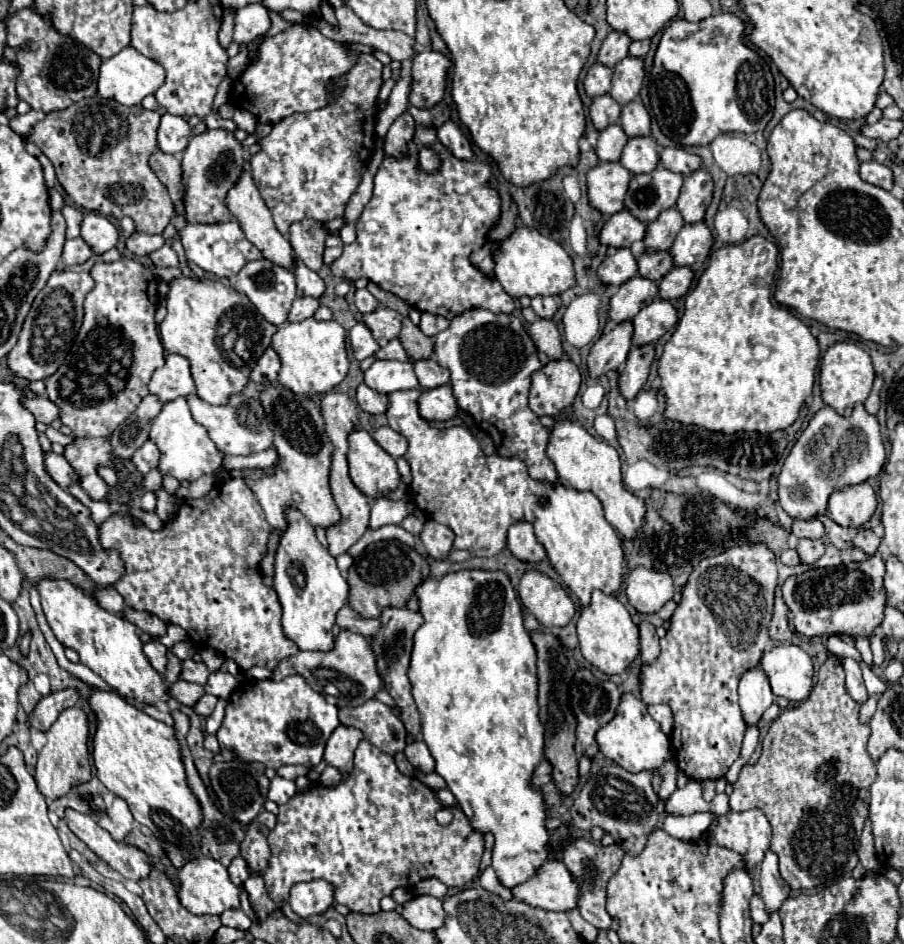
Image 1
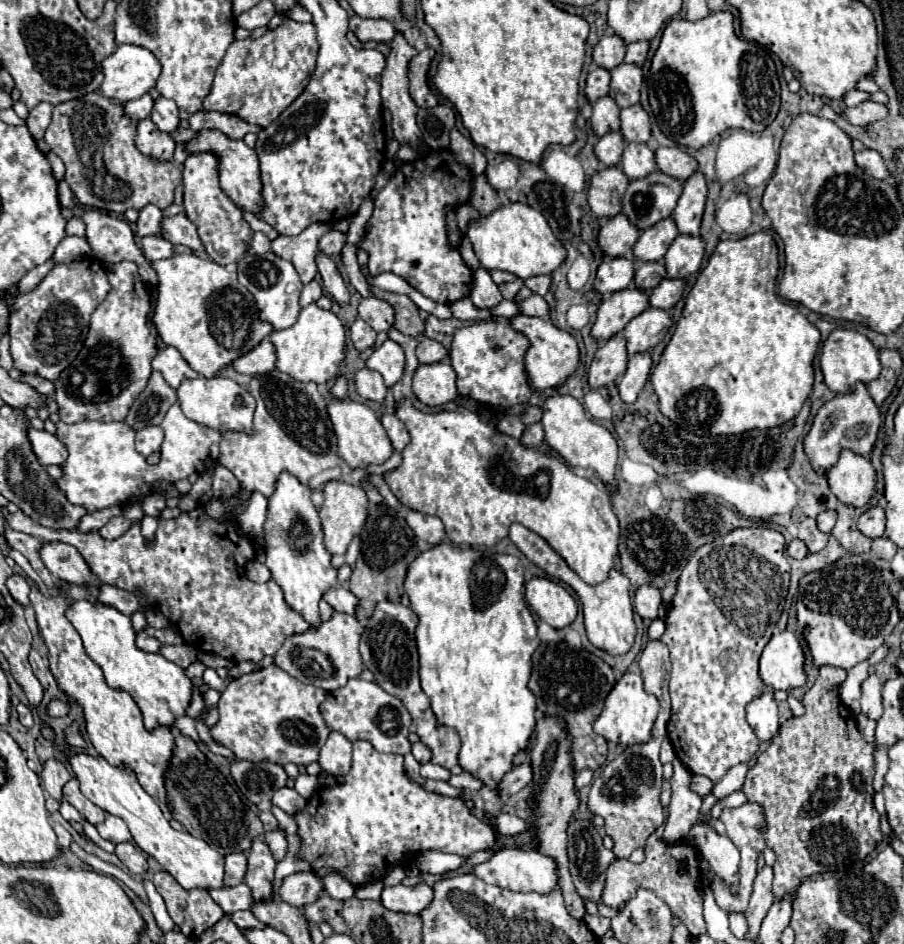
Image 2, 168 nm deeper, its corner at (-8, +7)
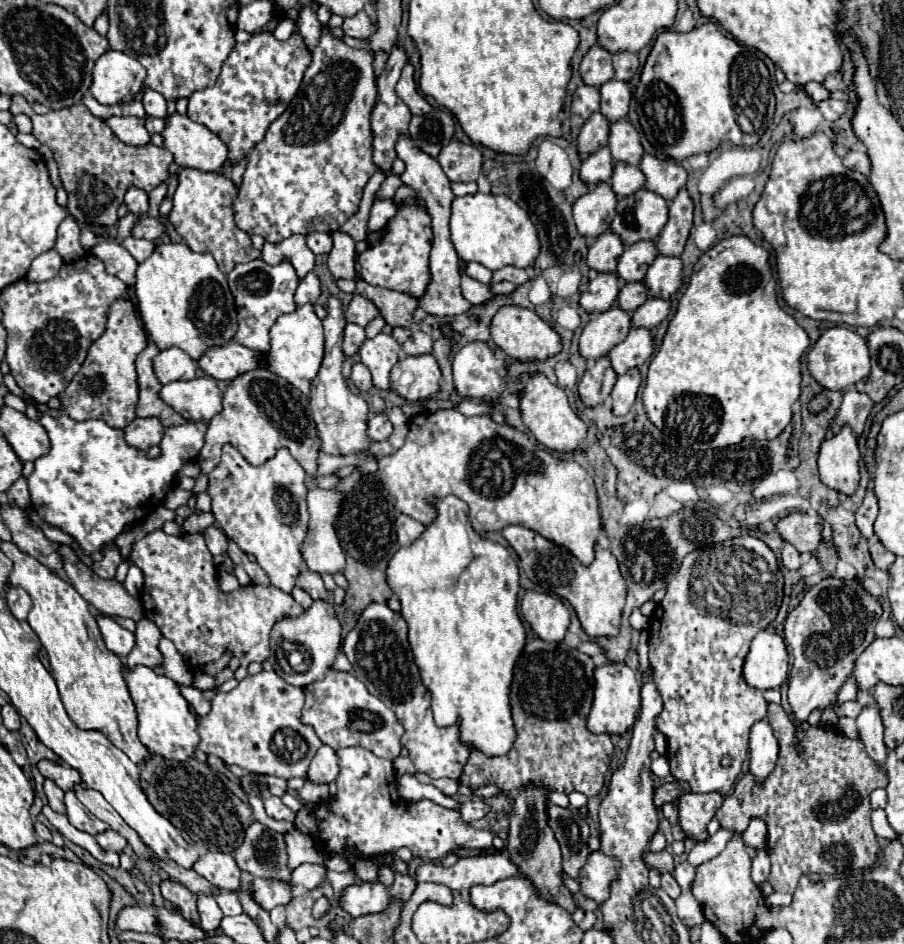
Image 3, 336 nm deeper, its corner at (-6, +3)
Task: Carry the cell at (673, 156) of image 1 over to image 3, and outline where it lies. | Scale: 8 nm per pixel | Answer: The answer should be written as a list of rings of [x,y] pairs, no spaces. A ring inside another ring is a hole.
[[[643,155],[641,171],[645,173],[645,187],[663,195],[667,201],[673,201],[681,187],[687,183],[687,171],[673,159]]]

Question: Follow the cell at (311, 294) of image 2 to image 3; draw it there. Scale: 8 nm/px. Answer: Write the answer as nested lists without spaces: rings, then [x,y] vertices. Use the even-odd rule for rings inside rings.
[[[307,273],[307,277],[299,281],[299,287],[297,287],[297,293],[295,293],[295,303],[299,307],[305,305],[305,303],[315,305],[319,295],[321,295],[321,287],[319,287],[317,275],[315,273]]]

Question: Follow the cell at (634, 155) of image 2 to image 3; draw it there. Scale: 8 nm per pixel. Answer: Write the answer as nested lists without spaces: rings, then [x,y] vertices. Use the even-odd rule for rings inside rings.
[[[623,161],[615,163],[611,187],[617,193],[617,197],[631,195],[631,191],[637,191],[643,185],[645,185],[645,175],[637,165],[629,165],[629,163],[623,163]]]

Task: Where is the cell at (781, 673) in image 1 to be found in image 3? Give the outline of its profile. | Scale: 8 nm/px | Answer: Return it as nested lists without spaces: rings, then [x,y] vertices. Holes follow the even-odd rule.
[[[771,629],[755,635],[747,663],[743,667],[743,677],[755,689],[779,689],[789,679],[789,653],[785,639]]]

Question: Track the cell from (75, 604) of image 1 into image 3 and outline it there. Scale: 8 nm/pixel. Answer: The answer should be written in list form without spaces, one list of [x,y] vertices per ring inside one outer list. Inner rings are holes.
[[[135,665],[125,667],[123,677],[127,681],[131,699],[135,703],[137,715],[139,715],[139,739],[141,743],[157,755],[163,755],[167,759],[185,761],[193,757],[193,751],[199,743],[197,733],[197,719],[189,711],[189,703],[181,695],[181,685],[165,675],[157,675],[155,669],[147,665]]]

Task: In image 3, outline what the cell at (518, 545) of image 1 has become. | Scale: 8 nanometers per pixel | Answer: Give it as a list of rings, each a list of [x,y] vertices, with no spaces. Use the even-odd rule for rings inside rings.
[[[507,525],[503,529],[503,537],[517,551],[519,567],[527,573],[527,577],[533,583],[537,583],[539,587],[543,587],[549,593],[565,597],[573,605],[573,609],[577,611],[577,617],[581,621],[581,627],[589,637],[619,635],[623,605],[625,605],[625,597],[627,597],[627,583],[619,571],[617,559],[607,549],[597,547],[595,561],[589,567],[583,567],[567,549],[561,549],[553,541],[543,539],[539,533],[527,529],[527,527]],[[561,551],[563,551],[563,563],[561,563]]]

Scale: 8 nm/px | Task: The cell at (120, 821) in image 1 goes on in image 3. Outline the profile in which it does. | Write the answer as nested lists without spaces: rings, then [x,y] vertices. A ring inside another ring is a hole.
[[[107,829],[107,831],[99,833],[95,839],[97,839],[97,843],[99,843],[105,851],[115,851],[115,853],[121,853],[123,847],[127,845],[127,839],[121,837],[121,835],[119,835],[117,831],[113,831],[113,829]]]

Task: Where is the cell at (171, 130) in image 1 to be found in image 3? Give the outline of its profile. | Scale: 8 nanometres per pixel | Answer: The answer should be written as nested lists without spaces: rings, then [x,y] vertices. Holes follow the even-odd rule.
[[[151,89],[145,91],[145,95],[143,95],[143,107],[145,107],[145,111],[147,111],[149,117],[161,117],[161,119],[167,117],[167,101],[157,91],[151,91]]]

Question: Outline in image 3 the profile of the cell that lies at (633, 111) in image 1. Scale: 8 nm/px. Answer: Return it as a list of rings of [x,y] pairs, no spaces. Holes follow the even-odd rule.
[[[621,119],[621,121],[611,123],[609,149],[617,161],[639,165],[641,155],[643,155],[643,145],[641,145],[641,137],[631,121]]]

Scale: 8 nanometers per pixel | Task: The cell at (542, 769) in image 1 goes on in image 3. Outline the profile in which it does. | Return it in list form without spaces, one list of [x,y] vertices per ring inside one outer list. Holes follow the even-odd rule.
[[[469,799],[469,801],[463,801],[461,805],[461,815],[463,819],[467,819],[467,823],[471,821],[477,821],[477,819],[483,819],[487,813],[489,813],[489,805],[485,805],[483,799]]]

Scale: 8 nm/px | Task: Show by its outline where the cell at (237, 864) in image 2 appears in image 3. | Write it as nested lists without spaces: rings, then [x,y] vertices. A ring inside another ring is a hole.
[[[203,853],[203,859],[199,859],[193,869],[219,889],[237,891],[241,885],[241,871],[231,855]]]

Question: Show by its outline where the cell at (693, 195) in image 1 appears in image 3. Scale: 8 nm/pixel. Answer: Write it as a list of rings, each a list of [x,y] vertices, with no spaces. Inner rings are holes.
[[[683,187],[671,201],[671,215],[661,235],[657,237],[657,249],[661,255],[681,255],[689,231],[693,227],[693,201]]]

